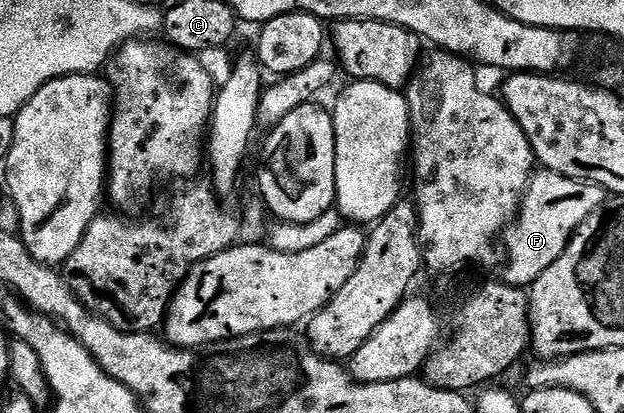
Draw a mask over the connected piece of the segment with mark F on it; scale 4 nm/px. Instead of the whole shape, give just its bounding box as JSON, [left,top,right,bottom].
[501,171,608,289]

